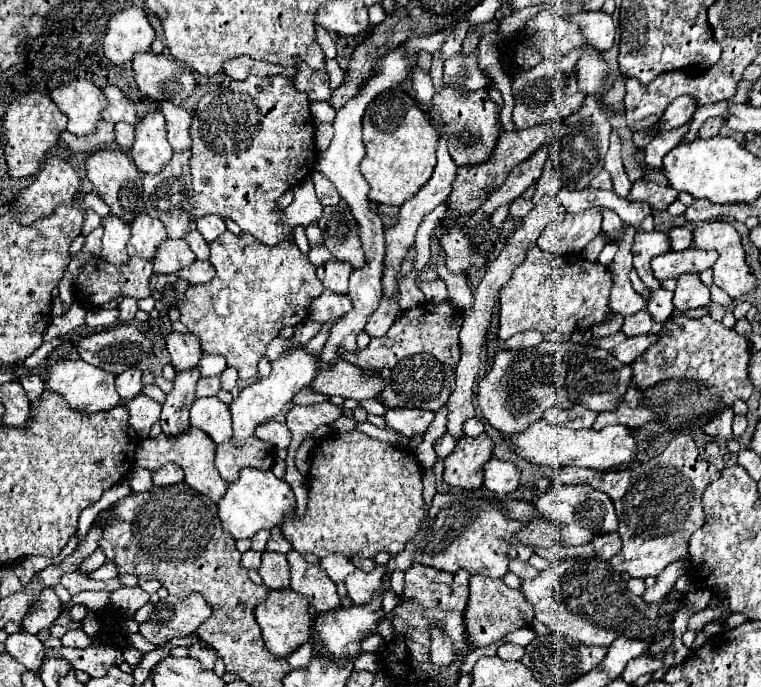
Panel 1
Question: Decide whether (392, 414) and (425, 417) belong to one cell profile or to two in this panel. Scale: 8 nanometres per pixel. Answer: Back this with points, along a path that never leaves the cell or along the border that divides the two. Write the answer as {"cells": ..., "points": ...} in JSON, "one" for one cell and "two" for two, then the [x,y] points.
{"cells":"one","points":[[421,423]]}

